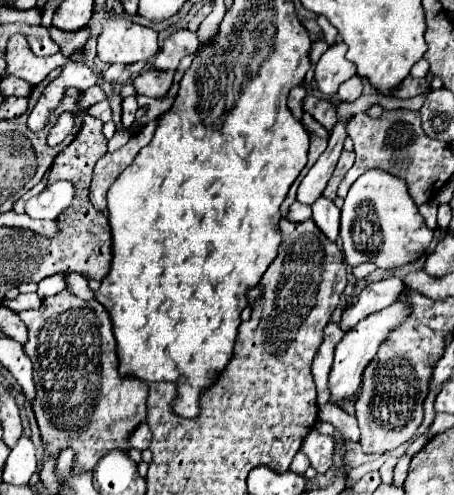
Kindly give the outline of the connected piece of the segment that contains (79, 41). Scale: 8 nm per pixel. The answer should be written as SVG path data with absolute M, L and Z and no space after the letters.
M50 28L50 38L58 44L60 52L68 58L74 54L74 50L82 50L88 36L90 36L90 28L82 28L82 30L76 30L76 32L62 32L58 28Z

